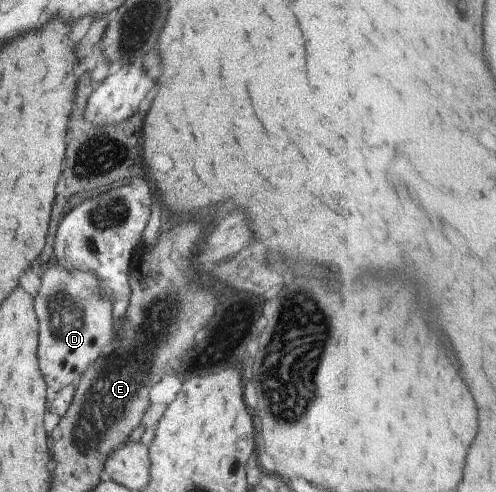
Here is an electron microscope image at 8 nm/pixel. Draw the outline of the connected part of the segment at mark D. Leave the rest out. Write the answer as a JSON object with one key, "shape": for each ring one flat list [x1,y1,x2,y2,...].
{"shape":[[52,260,38,272,39,287,32,295,38,321,36,358,48,395,74,384,99,359,103,347,116,335,112,301,100,294,99,278,87,270,66,270]]}

